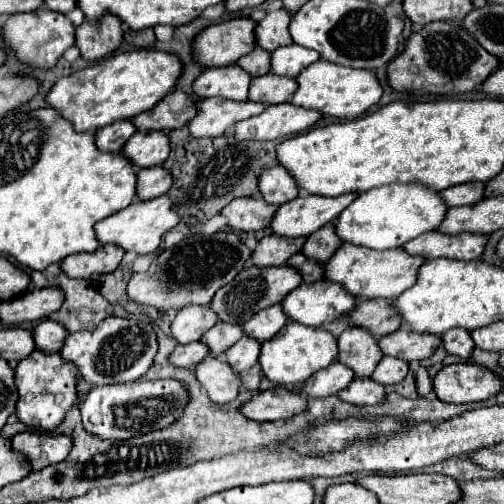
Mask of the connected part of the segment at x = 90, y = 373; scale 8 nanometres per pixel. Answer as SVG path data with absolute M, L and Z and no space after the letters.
M108 316L92 332L82 330L82 332L70 334L64 340L60 358L64 362L74 364L78 370L78 376L86 380L92 388L96 388L106 384L126 384L126 382L138 380L152 366L156 350L158 350L156 334L150 322Z

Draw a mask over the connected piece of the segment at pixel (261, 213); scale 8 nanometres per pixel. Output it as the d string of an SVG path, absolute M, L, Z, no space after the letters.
M260 198L232 200L220 214L228 220L228 226L238 232L256 232L270 226L272 214L278 206L264 204Z

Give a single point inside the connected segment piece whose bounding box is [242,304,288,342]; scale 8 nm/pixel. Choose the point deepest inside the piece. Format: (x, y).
(264, 324)

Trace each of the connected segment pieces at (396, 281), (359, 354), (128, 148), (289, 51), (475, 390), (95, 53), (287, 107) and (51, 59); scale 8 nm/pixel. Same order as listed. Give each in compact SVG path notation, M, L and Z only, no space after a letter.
M342 244L334 256L324 264L324 280L342 284L354 298L396 298L416 282L416 272L424 264L418 256L408 256L402 248L392 248L388 252L372 252L370 248L356 248L352 244Z
M346 328L338 338L338 362L348 366L356 378L368 378L376 364L380 362L382 352L372 334L364 328Z
M136 132L120 150L136 168L162 166L170 152L168 136L162 132Z
M298 44L276 48L272 52L272 60L270 60L270 74L296 78L302 72L302 68L308 68L316 60L320 60L318 52L312 52Z
M472 362L444 366L434 376L434 392L446 404L468 404L492 398L502 390L502 380Z
M104 16L100 24L82 24L76 28L76 46L84 60L96 62L118 50L122 42L122 24L116 16Z
M276 104L254 118L234 124L232 136L236 140L278 140L312 128L318 118L320 114L312 110L296 108L292 104Z
M38 8L28 14L14 14L2 24L2 42L8 52L16 56L20 64L32 64L36 68L54 68L58 58L74 44L74 26L66 16L58 12L48 12L48 8Z

